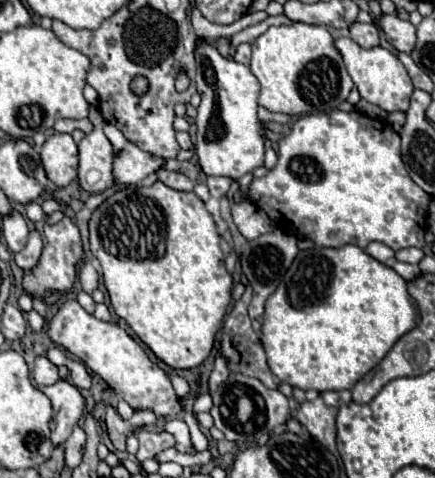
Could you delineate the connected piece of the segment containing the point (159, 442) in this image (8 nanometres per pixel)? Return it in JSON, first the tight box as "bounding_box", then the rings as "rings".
{"bounding_box":[136,429,174,461],"rings":[[[140,429],[136,433],[138,441],[140,441],[140,449],[136,453],[136,459],[138,461],[144,461],[144,459],[150,459],[154,457],[156,453],[168,449],[168,447],[174,447],[174,437],[168,433],[168,431],[162,431],[162,433],[156,433],[152,429]]]}

